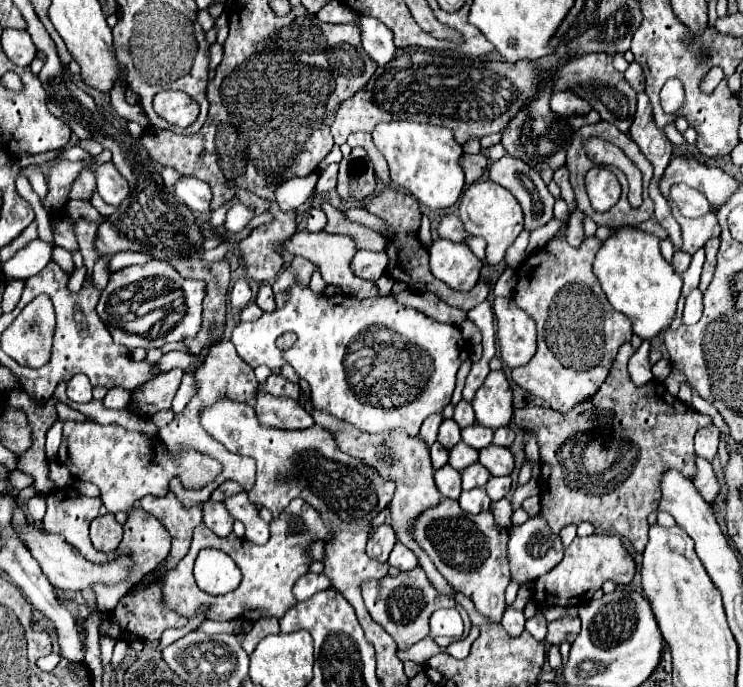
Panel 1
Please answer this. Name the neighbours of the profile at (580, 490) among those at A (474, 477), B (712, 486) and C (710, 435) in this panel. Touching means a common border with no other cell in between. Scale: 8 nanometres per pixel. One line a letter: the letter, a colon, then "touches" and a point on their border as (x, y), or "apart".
A: apart
B: touches (696, 468)
C: touches (694, 437)

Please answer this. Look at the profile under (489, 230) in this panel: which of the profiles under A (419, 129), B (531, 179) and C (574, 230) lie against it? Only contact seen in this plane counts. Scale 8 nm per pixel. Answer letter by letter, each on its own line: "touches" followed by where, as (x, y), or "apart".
A: touches (462, 193)
B: touches (514, 198)
C: apart

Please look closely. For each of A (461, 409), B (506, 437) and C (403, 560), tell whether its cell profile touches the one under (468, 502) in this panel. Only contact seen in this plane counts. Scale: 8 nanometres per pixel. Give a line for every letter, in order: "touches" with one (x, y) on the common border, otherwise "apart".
A: apart
B: apart
C: apart

